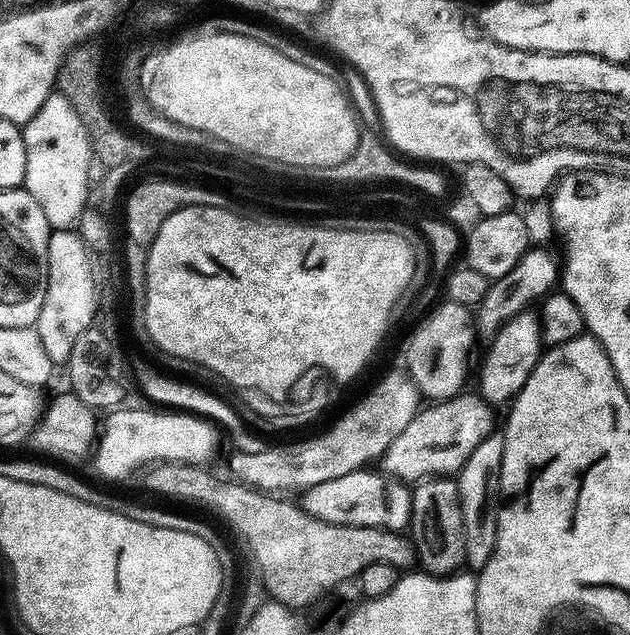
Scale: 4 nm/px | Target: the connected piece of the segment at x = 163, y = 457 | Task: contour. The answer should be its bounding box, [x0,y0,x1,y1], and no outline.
[92,406,214,480]

